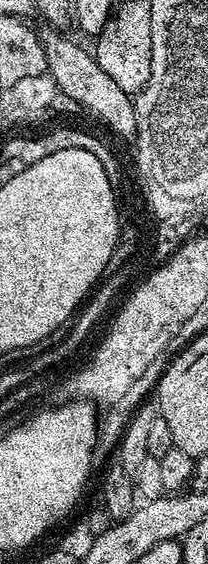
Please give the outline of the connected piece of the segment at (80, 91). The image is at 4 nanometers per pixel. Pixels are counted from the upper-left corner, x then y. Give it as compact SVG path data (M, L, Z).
M43 25L38 28L39 40L45 49L45 61L47 62L46 74L51 76L55 86L64 95L73 97L79 104L87 103L86 108L90 112L96 112L97 117L103 122L104 128L127 141L134 140L138 133L137 113L135 112L135 100L95 59L90 50L87 51L79 43L74 43L69 36L63 35L62 30L50 25Z

